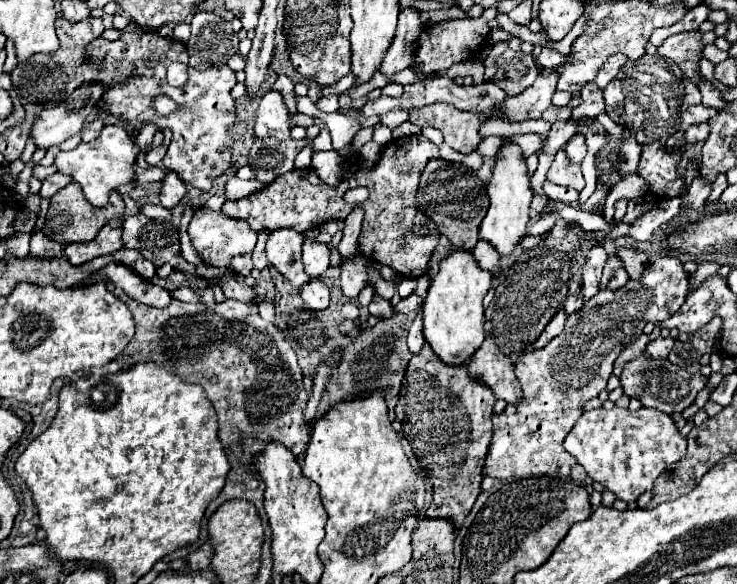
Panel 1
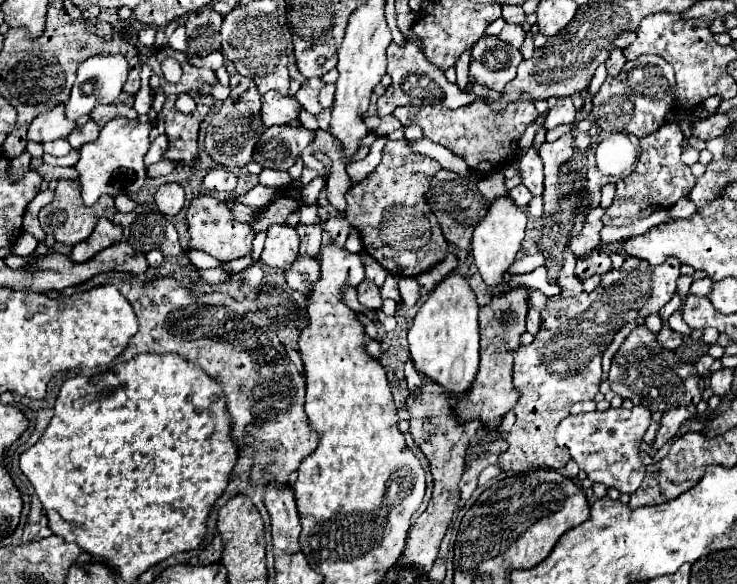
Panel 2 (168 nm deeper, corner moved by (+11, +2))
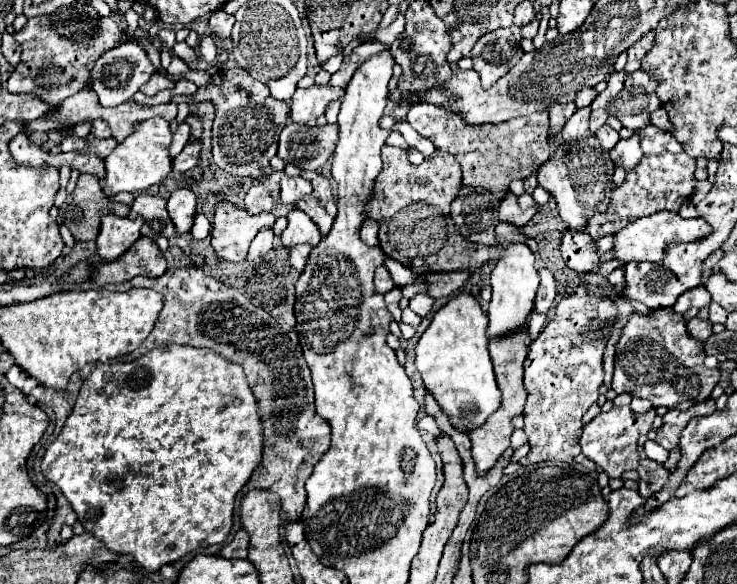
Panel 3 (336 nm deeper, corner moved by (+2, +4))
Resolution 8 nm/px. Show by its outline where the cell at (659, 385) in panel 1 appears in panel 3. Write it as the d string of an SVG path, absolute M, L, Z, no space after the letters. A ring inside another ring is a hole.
M671 307L655 309L649 317L633 313L617 343L611 387L615 393L647 399L653 407L685 411L695 403L703 403L719 381L719 369L707 369L703 359L703 343L687 337L683 317Z

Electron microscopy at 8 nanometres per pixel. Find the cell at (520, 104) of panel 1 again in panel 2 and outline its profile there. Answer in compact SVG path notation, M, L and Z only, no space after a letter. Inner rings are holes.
M476 99L460 109L446 109L442 105L420 105L420 107L398 107L394 111L402 125L420 125L424 135L434 143L444 145L454 155L462 157L466 165L478 175L488 175L506 167L508 163L518 159L518 141L524 135L526 127L538 119L538 111L530 101L518 101L508 105L506 111L494 113L490 105Z

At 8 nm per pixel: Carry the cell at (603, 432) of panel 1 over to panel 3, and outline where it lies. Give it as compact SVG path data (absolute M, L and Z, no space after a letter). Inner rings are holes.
M613 407L607 413L599 413L593 421L589 421L579 437L581 453L599 465L609 477L621 477L625 471L639 467L639 453L637 453L637 439L645 435L655 419L657 411L649 409L647 413L639 415L633 413L629 407Z

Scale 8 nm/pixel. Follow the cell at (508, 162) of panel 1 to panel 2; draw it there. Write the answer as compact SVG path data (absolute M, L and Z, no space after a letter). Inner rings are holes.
M500 197L490 205L484 221L480 221L480 225L474 229L474 237L472 237L474 263L486 285L494 287L506 279L508 269L520 251L520 245L524 239L524 229L526 229L526 213L520 207L516 207L516 203L510 197Z

